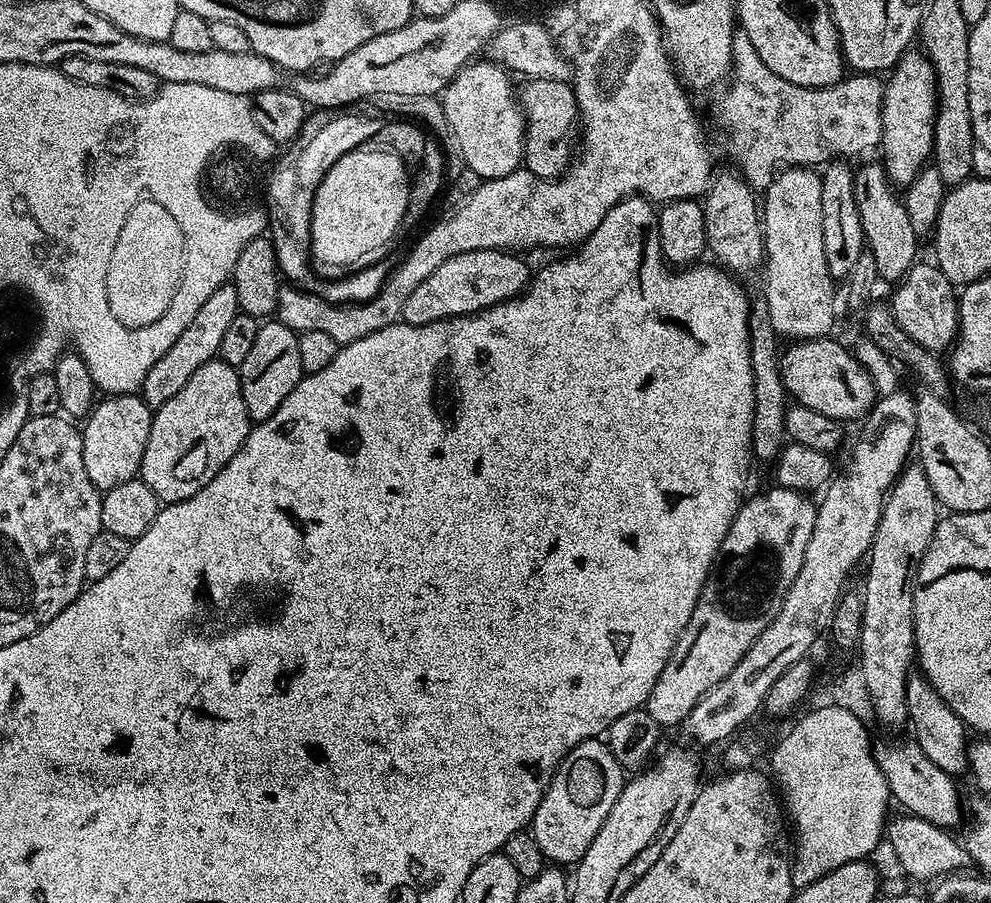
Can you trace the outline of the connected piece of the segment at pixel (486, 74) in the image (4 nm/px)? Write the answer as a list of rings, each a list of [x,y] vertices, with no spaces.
[[[472,62],[461,68],[458,75],[444,89],[442,99],[446,110],[446,122],[452,131],[451,139],[456,140],[457,146],[460,147],[460,156],[464,159],[463,167],[474,170],[474,174],[478,174],[481,181],[485,181],[502,178],[521,167],[524,159],[524,126],[514,88],[512,92],[513,77],[495,62],[476,63]]]

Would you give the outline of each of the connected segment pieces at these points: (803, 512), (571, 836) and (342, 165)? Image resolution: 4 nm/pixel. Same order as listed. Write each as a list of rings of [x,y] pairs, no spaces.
[[[772,486],[769,492],[761,496],[749,495],[736,511],[734,522],[720,547],[714,571],[700,591],[694,614],[650,690],[646,710],[654,722],[665,729],[675,724],[676,727],[683,725],[690,710],[694,710],[702,697],[718,686],[718,682],[722,682],[722,678],[726,678],[726,674],[730,674],[738,662],[742,662],[746,650],[754,646],[758,634],[770,626],[786,598],[786,590],[790,590],[794,578],[798,578],[798,570],[802,570],[802,558],[806,555],[806,542],[810,542],[810,534],[814,530],[817,510],[817,505],[808,500],[811,499],[801,491]]]
[[[603,739],[584,740],[574,746],[552,775],[530,825],[530,833],[545,861],[556,866],[579,864],[586,850],[590,850],[594,834],[602,830],[606,814],[614,810],[614,802],[618,802],[618,794],[622,794],[625,783],[626,773]]]
[[[357,150],[338,158],[322,178],[312,207],[312,259],[317,277],[344,278],[373,259],[401,231],[410,172],[392,150]]]

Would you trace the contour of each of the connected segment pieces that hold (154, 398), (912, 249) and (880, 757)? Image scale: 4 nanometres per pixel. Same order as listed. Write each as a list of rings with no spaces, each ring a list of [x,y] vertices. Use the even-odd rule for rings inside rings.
[[[230,282],[218,286],[218,290],[214,290],[214,294],[206,298],[206,302],[202,302],[194,322],[190,322],[190,326],[186,326],[186,330],[182,330],[182,335],[174,341],[174,346],[170,346],[170,350],[166,350],[166,354],[162,354],[162,358],[158,358],[154,366],[150,366],[139,391],[149,408],[155,410],[170,402],[170,398],[174,398],[174,394],[178,394],[178,390],[182,390],[182,386],[190,382],[190,374],[194,374],[198,366],[206,366],[206,362],[217,359],[222,346],[222,333],[226,326],[230,326],[230,322],[234,322],[239,311],[238,294]]]
[[[883,163],[864,164],[854,172],[854,198],[858,202],[858,214],[862,222],[862,230],[866,248],[874,256],[877,274],[881,281],[899,282],[917,263],[916,240],[918,234],[914,226],[910,226],[910,214],[906,214],[906,206],[899,195],[891,192],[890,181]]]
[[[905,738],[901,744],[875,745],[876,761],[880,773],[888,783],[888,790],[893,801],[901,804],[905,813],[922,818],[939,828],[956,830],[960,824],[960,792],[956,789],[957,781],[946,774],[946,770],[938,770],[926,754],[916,745],[915,740]]]

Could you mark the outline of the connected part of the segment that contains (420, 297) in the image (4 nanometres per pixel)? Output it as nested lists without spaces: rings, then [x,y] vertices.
[[[483,248],[446,258],[446,262],[442,262],[426,282],[418,282],[414,294],[406,298],[403,323],[429,324],[452,316],[469,316],[503,300],[513,300],[527,289],[530,279],[530,268],[528,272],[527,266],[516,256],[519,255],[508,250]]]

